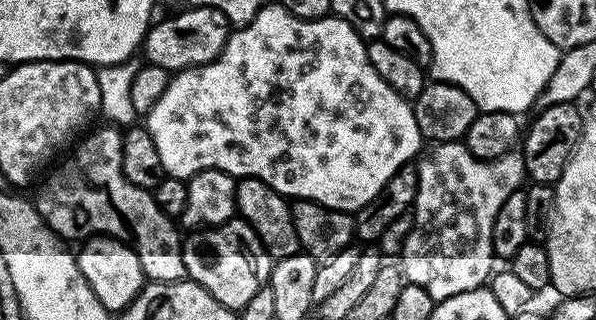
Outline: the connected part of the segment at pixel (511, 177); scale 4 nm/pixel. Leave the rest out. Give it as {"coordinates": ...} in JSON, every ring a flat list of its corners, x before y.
{"coordinates":[[441,141,430,148,417,161,417,195,409,239,405,239,401,254,401,268,410,284,425,287,438,303,453,295,461,295,461,291,482,289,488,284,497,265,493,251,493,222,497,219,497,211,501,211,501,203,505,203,513,191,524,188,527,168,519,151,506,153,492,161,482,161,469,152,466,144,457,141]]}

